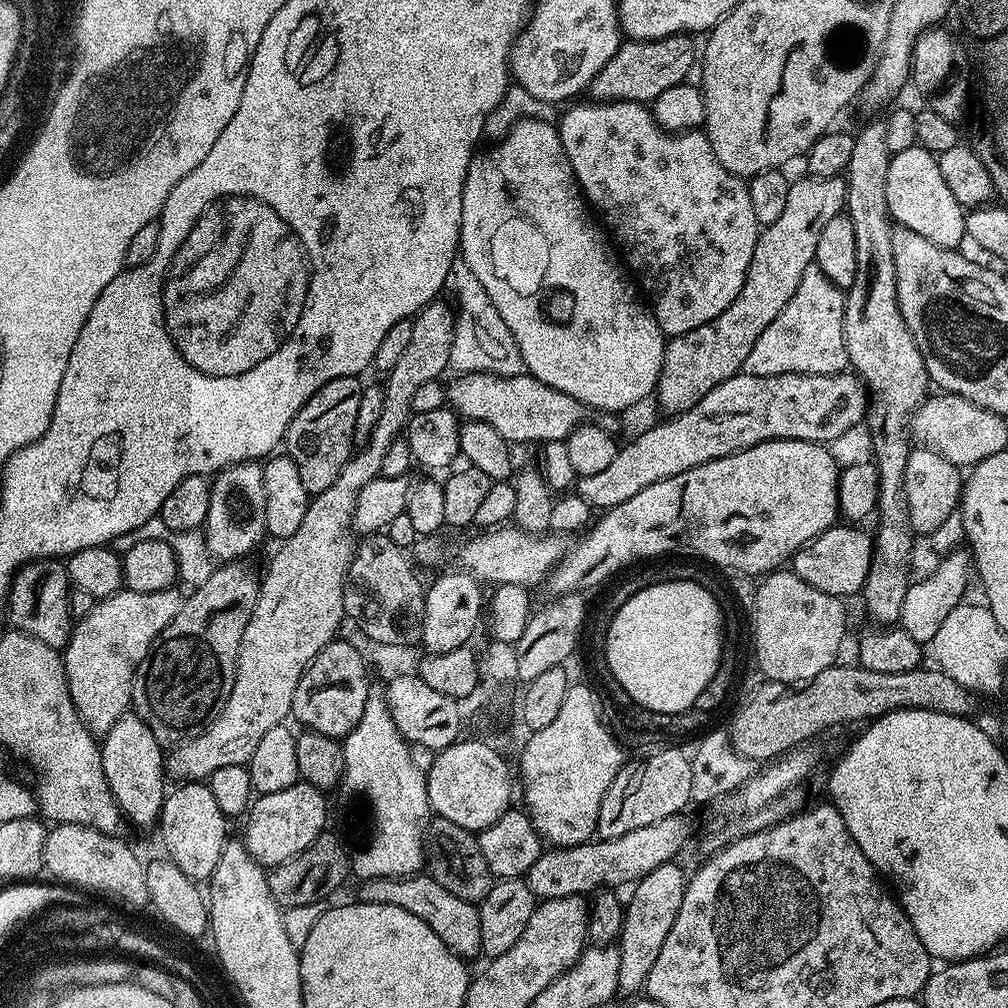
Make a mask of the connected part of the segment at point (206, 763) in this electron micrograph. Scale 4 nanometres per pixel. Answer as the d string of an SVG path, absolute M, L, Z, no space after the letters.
M437 298L431 304L427 304L425 308L420 309L412 320L412 329L410 330L410 342L407 343L405 350L399 355L398 362L395 363L392 369L386 373L388 384L383 385L384 401L382 402L382 418L378 418L378 426L374 426L374 430L366 443L359 450L353 451L351 458L346 462L346 466L342 466L342 470L338 474L338 478L326 490L315 493L308 501L308 509L306 510L306 518L302 518L302 526L298 526L298 530L294 530L294 534L290 539L283 541L279 545L280 549L272 556L272 561L268 564L268 569L264 572L264 580L259 581L260 593L256 595L256 605L250 614L250 622L246 622L246 630L242 630L242 642L240 643L240 653L238 654L238 662L236 663L236 677L234 678L234 690L230 690L230 698L226 698L226 706L222 710L222 714L218 714L215 722L208 727L200 736L195 736L193 740L188 740L184 744L175 745L167 753L166 768L169 773L172 772L177 776L177 781L180 782L200 782L205 778L214 774L214 770L222 770L222 766L234 766L235 764L247 765L248 759L254 754L254 750L258 746L258 742L264 735L272 729L273 726L285 723L289 719L292 703L294 702L294 690L298 690L298 682L302 678L304 671L308 669L308 663L316 657L320 651L330 643L337 639L340 628L340 623L345 623L344 615L344 583L348 580L348 567L352 562L352 556L356 553L357 541L352 540L354 537L354 529L352 526L352 515L354 514L354 506L356 499L360 493L360 488L366 486L366 482L375 480L380 475L382 470L382 458L386 458L386 450L390 450L390 446L398 437L407 429L410 417L413 415L412 403L414 402L414 390L418 390L418 386L422 386L431 380L440 380L443 377L443 372L449 371L450 365L450 346L452 345L452 335L456 329L456 318L453 309L448 309L443 304L443 299Z

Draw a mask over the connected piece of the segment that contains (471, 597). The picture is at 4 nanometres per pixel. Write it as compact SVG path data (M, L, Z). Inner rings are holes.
M457 570L457 572L448 572L445 576L440 576L431 585L427 585L424 593L424 626L420 635L423 647L428 652L445 652L455 648L463 648L469 643L468 640L476 632L476 627L481 627L482 617L486 612L486 592L482 587L481 581L477 580L471 572Z

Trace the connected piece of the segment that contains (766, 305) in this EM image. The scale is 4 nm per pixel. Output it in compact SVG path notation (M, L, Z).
M803 178L804 180L793 179L788 186L786 194L786 207L782 210L782 215L774 223L767 225L761 231L758 242L754 246L754 258L746 270L746 282L742 282L742 290L718 318L706 322L706 326L698 326L698 330L690 330L681 336L671 337L664 346L664 361L662 362L662 374L656 383L654 400L660 403L660 408L669 417L676 416L680 412L690 410L714 386L726 382L726 378L735 376L747 365L750 358L750 350L754 350L754 342L762 338L762 330L778 318L778 314L794 298L794 290L802 282L802 274L807 268L813 267L816 251L818 250L818 234L822 234L822 229L830 218L841 215L844 208L844 191L846 184L843 179L833 178L830 180L817 180L815 178Z

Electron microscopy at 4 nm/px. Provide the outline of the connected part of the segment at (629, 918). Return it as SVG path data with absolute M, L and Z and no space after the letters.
M669 862L650 870L642 879L637 880L631 889L632 897L626 900L624 925L620 931L618 947L620 949L620 966L618 982L620 992L636 994L643 989L650 969L662 950L662 945L674 927L674 918L682 910L682 898L688 889L689 877L679 868L679 863Z

